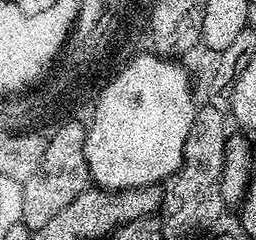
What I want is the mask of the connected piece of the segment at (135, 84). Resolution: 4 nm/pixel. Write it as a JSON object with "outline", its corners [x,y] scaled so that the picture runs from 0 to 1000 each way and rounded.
{"outline":[[[539,242],[535,267],[484,300],[477,333],[453,333],[441,367],[387,408],[379,504],[355,508],[348,671],[359,692],[359,763],[414,792],[477,783],[578,783],[656,754],[711,692],[719,583],[746,542],[773,438],[754,433],[754,350],[742,288],[707,300],[672,267],[629,267],[621,242]]]}

